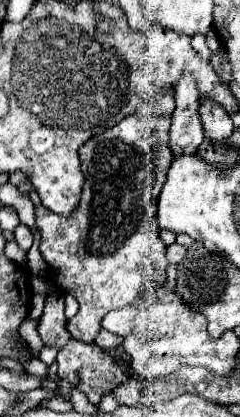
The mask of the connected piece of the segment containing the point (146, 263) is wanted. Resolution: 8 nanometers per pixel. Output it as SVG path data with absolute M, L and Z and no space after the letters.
M140 113L124 117L118 125L106 129L100 135L94 135L80 147L80 161L84 173L84 189L78 207L70 217L60 217L44 207L34 207L36 227L42 235L42 257L48 263L50 281L70 293L80 303L78 313L68 321L68 331L74 339L94 343L100 323L104 315L112 309L120 309L130 305L146 283L164 283L166 281L166 245L158 237L156 211L158 211L158 195L166 181L166 171L174 159L168 133L170 133L170 117L146 117Z

